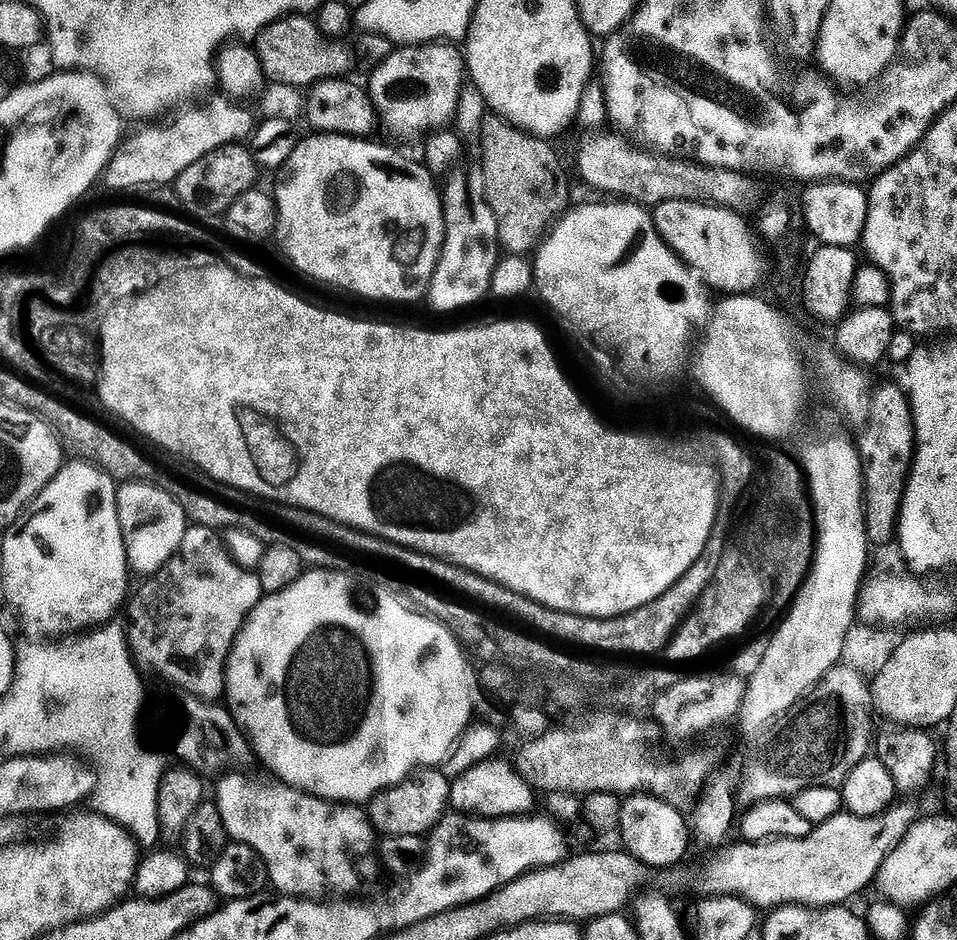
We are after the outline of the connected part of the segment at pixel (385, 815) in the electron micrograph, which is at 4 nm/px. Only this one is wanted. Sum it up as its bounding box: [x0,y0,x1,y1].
[367,766,452,838]

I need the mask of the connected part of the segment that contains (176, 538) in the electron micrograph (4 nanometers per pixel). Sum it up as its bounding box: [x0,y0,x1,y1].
[116,482,190,578]

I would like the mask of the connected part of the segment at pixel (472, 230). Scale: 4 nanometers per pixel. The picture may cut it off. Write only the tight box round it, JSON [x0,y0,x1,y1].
[426,170,502,312]

